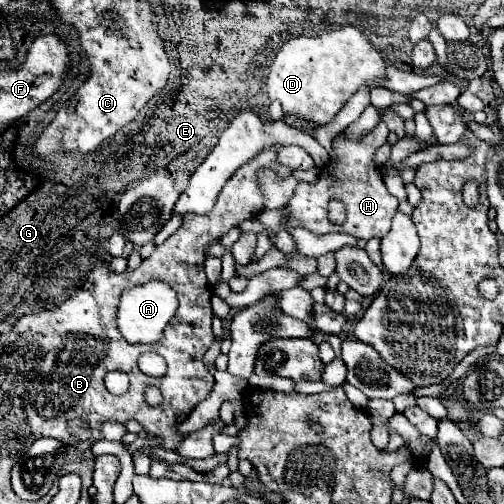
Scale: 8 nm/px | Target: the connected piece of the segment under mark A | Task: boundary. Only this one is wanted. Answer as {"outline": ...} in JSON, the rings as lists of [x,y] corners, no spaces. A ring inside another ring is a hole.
{"outline":[[[149,281],[131,289],[125,289],[119,297],[119,311],[117,311],[117,327],[121,331],[121,335],[125,337],[127,343],[131,345],[153,345],[163,337],[163,329],[167,327],[167,323],[173,319],[173,315],[177,313],[179,301],[177,301],[177,293],[173,287],[169,287],[169,283],[165,281]]]}

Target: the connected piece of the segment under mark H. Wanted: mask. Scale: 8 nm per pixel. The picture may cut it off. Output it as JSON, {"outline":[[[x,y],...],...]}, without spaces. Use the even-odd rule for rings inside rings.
{"outline":[[[381,121],[375,131],[371,131],[365,139],[341,139],[337,137],[333,141],[333,149],[335,149],[335,155],[337,155],[337,161],[335,163],[329,163],[319,179],[315,183],[299,183],[297,185],[297,191],[293,195],[293,199],[289,201],[287,207],[283,209],[277,209],[277,211],[263,211],[257,219],[261,221],[261,225],[271,233],[279,233],[283,229],[287,231],[293,231],[293,229],[307,229],[315,235],[325,235],[325,233],[349,233],[357,239],[373,239],[373,237],[383,237],[389,227],[391,227],[391,219],[397,211],[397,205],[399,201],[387,193],[385,189],[385,183],[383,183],[383,177],[381,177],[381,169],[373,163],[373,155],[375,151],[387,143],[387,135],[389,135],[389,129],[387,125]],[[329,201],[341,201],[345,205],[345,211],[347,211],[347,219],[345,223],[341,225],[335,225],[335,223],[329,223],[331,227],[327,229],[327,223],[325,223],[325,211],[329,207]]]}

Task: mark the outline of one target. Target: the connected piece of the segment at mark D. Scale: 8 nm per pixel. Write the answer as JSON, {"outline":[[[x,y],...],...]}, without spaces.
{"outline":[[[353,25],[321,35],[297,35],[277,51],[267,77],[267,97],[279,101],[285,113],[301,115],[317,125],[327,125],[361,87],[385,79],[387,59]]]}

